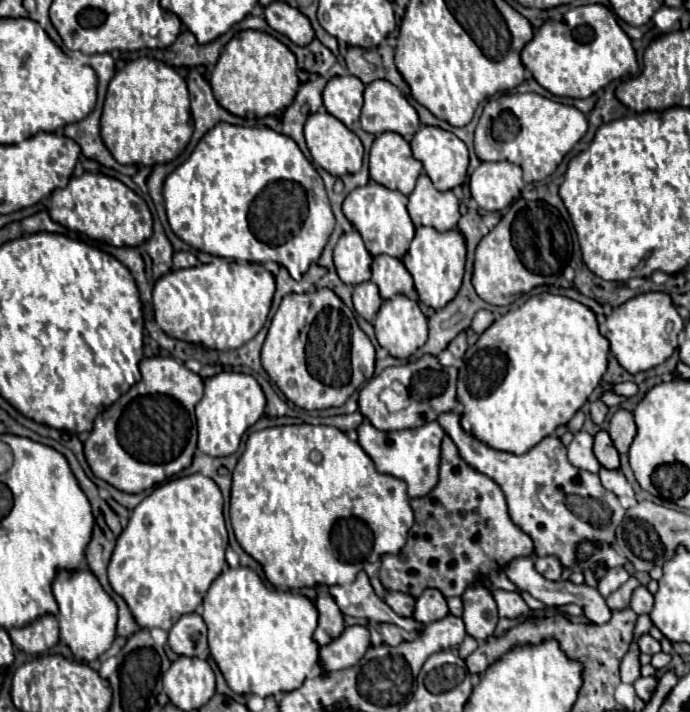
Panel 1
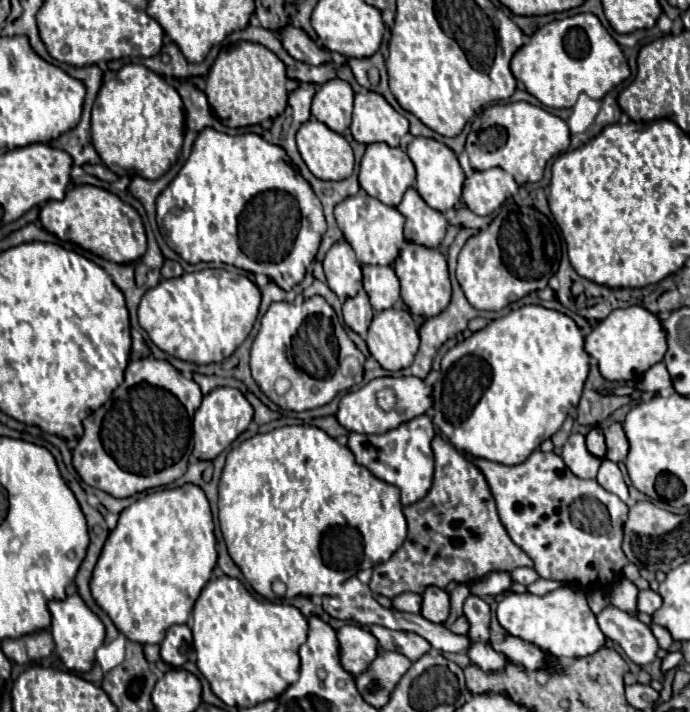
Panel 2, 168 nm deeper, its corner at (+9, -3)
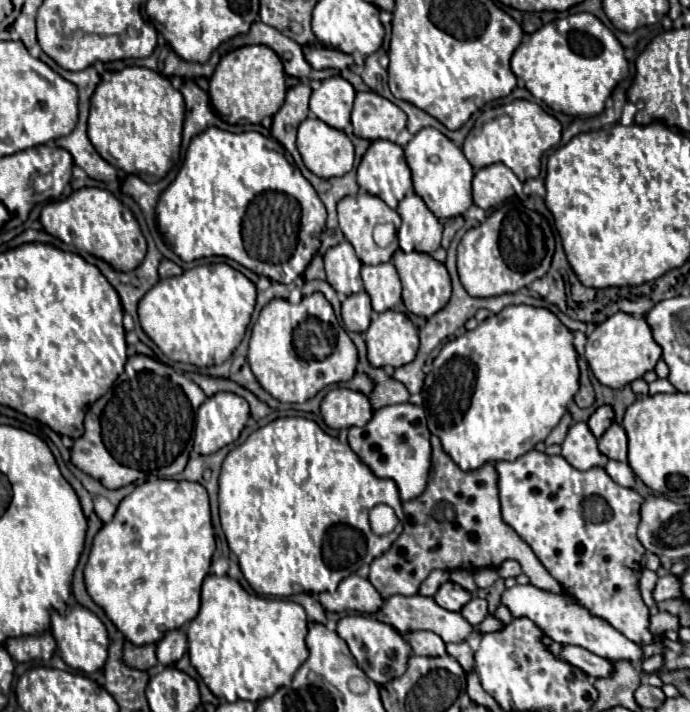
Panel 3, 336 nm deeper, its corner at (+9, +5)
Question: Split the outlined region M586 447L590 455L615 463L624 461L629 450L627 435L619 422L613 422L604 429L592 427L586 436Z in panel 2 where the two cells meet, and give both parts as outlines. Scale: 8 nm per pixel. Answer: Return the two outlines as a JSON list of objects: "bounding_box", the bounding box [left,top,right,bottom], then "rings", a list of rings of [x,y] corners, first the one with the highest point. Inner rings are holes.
[{"bounding_box":[604,422,629,463],"rings":[[[613,422],[610,426],[605,427],[604,437],[606,443],[605,458],[615,463],[624,461],[628,454],[629,446],[623,425],[619,422]]]},{"bounding_box":[586,426,606,459],"rings":[[[600,426],[592,427],[586,436],[586,447],[590,455],[598,459],[604,459],[606,453],[606,443],[604,429]]]}]

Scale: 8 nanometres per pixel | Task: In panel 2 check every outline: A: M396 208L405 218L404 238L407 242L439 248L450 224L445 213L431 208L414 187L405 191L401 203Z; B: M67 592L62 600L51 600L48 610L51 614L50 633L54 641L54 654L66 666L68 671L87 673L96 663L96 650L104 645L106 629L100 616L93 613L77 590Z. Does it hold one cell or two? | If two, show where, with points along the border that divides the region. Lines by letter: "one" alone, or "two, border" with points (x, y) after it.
A: one
B: one

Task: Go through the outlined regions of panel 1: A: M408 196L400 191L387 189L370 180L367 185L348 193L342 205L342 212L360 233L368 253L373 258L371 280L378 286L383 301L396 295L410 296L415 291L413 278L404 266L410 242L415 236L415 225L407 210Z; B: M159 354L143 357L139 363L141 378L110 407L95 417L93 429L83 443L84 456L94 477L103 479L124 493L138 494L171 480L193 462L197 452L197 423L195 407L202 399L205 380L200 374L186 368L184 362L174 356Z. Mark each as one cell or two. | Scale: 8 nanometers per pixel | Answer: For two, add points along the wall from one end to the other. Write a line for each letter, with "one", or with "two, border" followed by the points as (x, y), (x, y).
A: two, border (372, 257), (383, 253), (402, 260)
B: one

